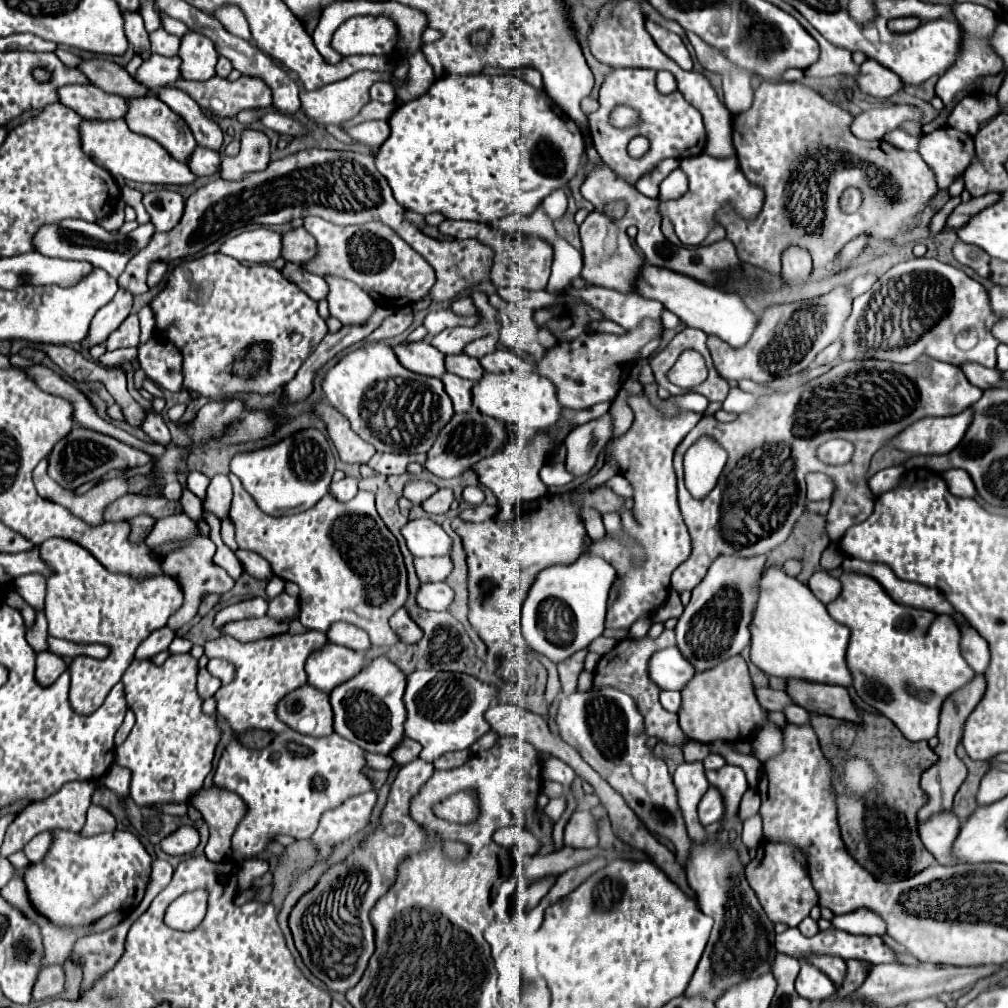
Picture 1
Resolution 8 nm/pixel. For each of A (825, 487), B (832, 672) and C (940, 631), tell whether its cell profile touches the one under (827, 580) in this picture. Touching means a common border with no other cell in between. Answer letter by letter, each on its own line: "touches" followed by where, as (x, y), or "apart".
A: apart
B: touches (815, 595)
C: touches (839, 593)

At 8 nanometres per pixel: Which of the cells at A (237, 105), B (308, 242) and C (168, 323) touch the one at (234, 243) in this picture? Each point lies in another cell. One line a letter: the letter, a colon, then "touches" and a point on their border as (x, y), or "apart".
A: apart
B: touches (281, 244)
C: touches (242, 261)

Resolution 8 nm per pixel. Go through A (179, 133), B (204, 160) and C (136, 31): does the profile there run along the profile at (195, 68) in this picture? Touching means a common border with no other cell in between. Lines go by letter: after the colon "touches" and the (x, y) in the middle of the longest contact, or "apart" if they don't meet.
A: apart
B: apart
C: apart

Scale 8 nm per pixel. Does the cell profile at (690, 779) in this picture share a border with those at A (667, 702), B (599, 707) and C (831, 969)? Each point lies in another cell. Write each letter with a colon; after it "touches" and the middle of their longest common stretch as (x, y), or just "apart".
A: apart
B: touches (680, 808)
C: apart

